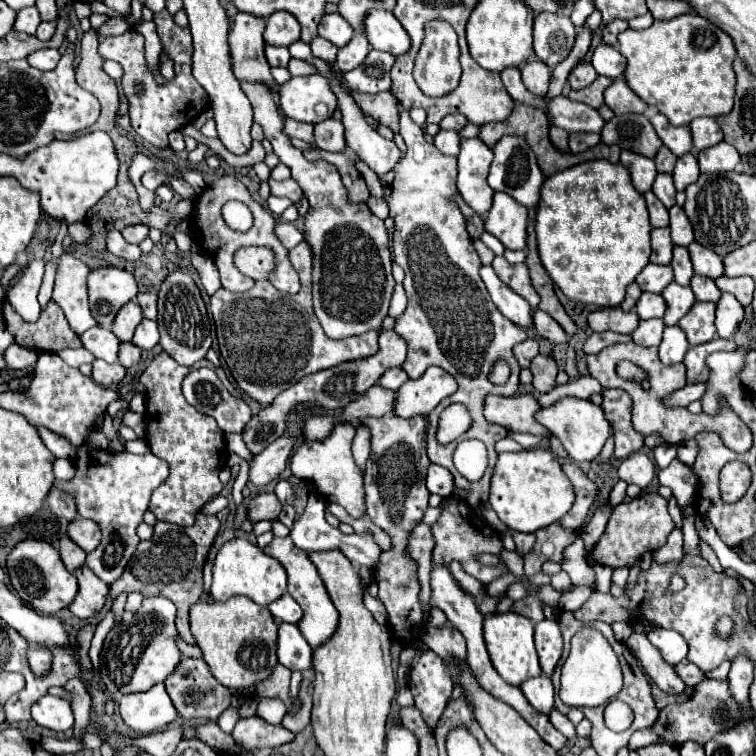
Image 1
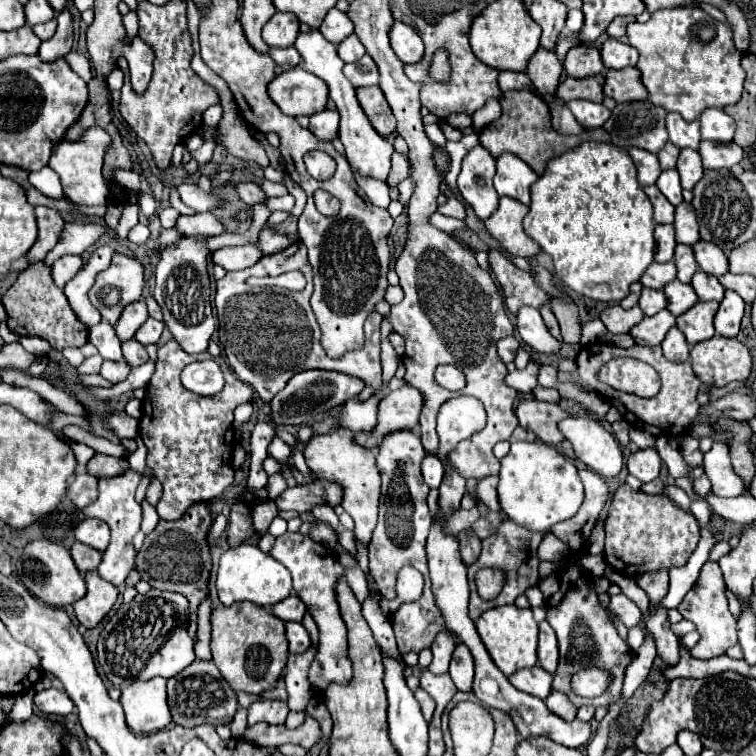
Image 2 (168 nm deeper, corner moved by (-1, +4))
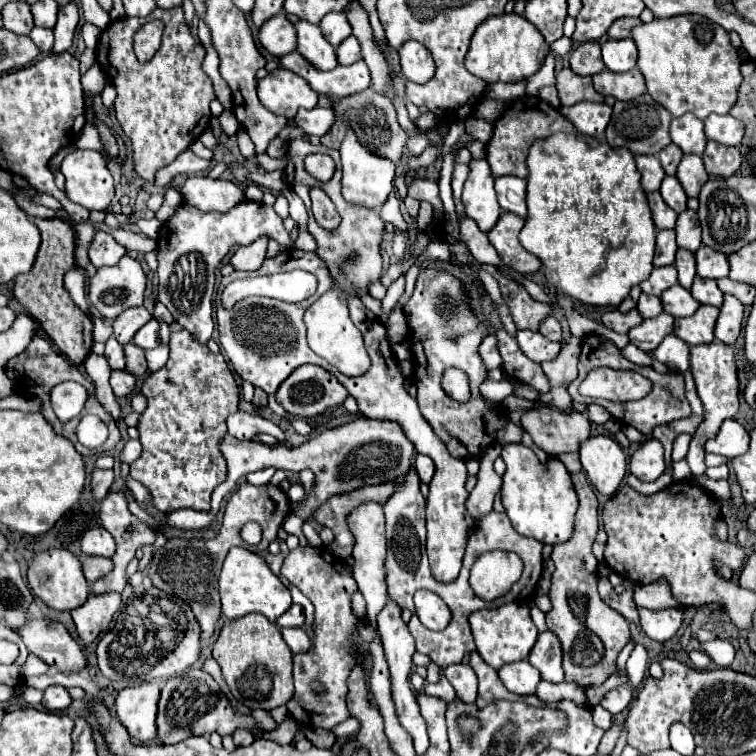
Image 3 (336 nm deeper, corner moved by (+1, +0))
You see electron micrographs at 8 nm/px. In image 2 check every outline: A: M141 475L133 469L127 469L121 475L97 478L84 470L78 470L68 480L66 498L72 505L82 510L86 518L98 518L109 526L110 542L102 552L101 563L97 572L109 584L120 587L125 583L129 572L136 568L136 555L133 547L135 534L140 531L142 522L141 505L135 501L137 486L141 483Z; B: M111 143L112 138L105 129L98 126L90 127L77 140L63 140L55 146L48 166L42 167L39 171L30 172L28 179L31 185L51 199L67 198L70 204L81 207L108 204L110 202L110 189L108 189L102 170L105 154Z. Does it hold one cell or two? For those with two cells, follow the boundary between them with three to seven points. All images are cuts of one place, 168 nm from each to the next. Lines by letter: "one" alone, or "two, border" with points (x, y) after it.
A: two, border (98, 479), (96, 498), (82, 510)
B: two, border (47, 166), (58, 177), (64, 197)

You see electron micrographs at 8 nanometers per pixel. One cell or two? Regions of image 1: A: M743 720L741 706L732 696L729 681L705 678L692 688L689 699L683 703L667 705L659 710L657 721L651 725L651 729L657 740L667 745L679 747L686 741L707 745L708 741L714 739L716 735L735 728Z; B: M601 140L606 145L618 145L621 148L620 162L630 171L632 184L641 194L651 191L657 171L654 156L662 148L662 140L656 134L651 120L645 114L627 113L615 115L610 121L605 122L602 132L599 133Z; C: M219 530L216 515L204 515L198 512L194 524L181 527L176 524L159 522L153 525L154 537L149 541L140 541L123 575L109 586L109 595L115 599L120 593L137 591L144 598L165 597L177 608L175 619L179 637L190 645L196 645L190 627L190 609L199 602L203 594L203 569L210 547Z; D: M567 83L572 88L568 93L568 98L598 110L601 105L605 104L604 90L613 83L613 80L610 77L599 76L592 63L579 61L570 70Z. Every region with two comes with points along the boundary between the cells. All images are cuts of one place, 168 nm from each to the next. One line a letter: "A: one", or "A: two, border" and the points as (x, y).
A: one
B: two, border (621, 150), (634, 150), (652, 158)
C: one
D: two, border (599, 76), (586, 86), (572, 89)

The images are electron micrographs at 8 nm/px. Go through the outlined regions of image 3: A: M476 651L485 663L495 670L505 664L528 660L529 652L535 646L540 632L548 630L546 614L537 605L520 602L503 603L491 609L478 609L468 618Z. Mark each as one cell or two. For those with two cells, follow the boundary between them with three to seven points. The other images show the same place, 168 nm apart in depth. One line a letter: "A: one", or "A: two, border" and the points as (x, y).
A: two, border (529, 605), (530, 619), (539, 632)

